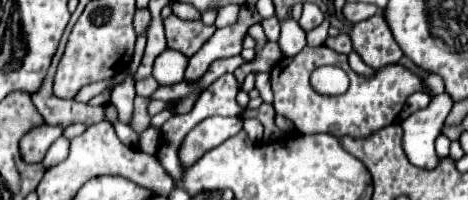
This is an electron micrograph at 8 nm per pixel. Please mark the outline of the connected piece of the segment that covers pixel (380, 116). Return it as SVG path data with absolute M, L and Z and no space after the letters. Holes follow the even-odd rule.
M305 46L293 58L283 58L277 66L273 66L271 88L273 88L273 94L275 94L275 100L273 100L275 112L289 118L301 134L321 134L321 132L325 132L325 134L333 134L335 138L343 138L343 136L367 138L373 132L389 126L397 118L405 100L413 92L423 92L423 82L421 82L419 76L415 76L413 72L409 72L407 68L397 66L397 64L381 68L381 70L375 72L375 76L365 78L365 76L355 74L349 68L345 54L337 54L337 52L329 50L327 46L317 46L317 48ZM325 64L339 66L347 72L347 76L351 80L351 86L345 94L341 94L341 96L321 96L311 88L311 84L309 84L311 72L319 66L325 66Z

